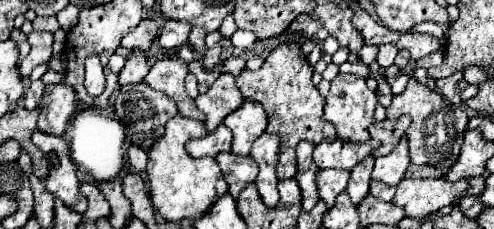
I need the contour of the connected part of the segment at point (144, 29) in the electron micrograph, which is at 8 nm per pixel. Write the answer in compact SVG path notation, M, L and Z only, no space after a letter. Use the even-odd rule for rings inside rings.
M142 19L140 25L124 37L122 47L126 47L126 49L140 47L142 51L148 51L150 45L152 45L152 39L156 35L158 35L158 23L152 21L152 19Z

